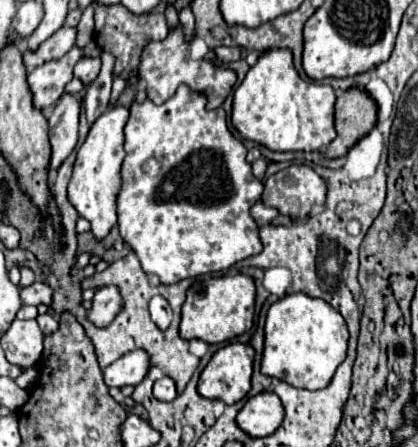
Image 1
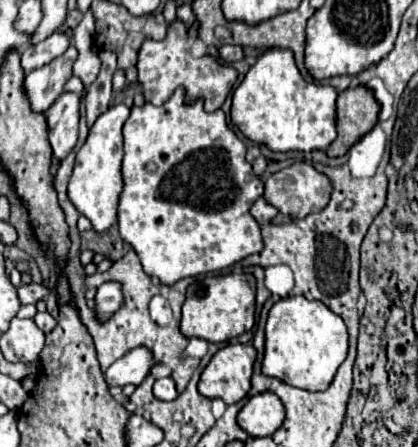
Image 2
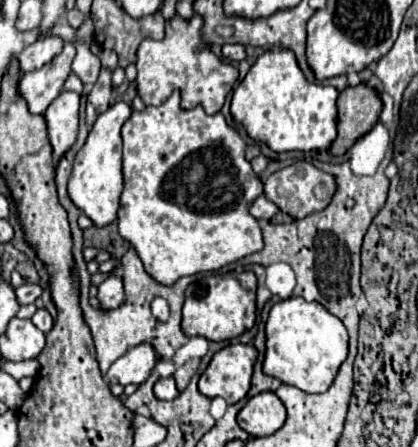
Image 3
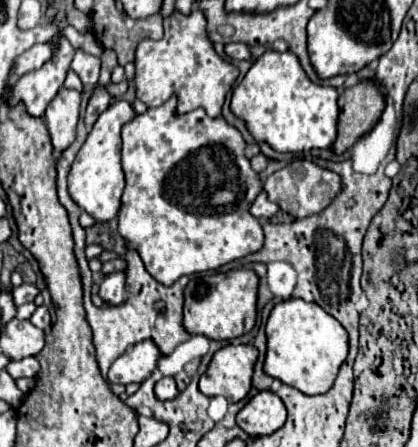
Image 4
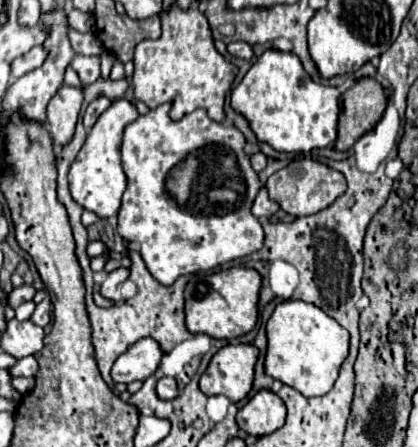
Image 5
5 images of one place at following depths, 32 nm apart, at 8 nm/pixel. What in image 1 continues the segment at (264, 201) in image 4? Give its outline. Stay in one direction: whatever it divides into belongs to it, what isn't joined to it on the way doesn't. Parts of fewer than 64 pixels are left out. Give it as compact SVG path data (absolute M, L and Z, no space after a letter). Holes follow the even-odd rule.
M258 200L258 202L252 206L250 214L252 214L252 218L256 220L256 224L262 226L262 224L272 222L272 220L278 216L278 210L276 210L276 208L270 208L270 206L266 206L262 200Z

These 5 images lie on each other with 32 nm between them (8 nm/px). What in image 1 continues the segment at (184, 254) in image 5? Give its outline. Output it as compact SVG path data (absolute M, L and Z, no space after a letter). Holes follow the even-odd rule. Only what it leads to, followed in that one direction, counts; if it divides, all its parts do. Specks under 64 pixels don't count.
M180 86L176 94L160 106L150 100L142 104L134 102L124 126L126 158L122 164L122 190L118 194L120 236L136 252L142 270L156 274L162 284L176 284L190 276L220 272L262 252L258 224L252 220L250 208L260 200L264 184L252 174L244 144L228 130L224 110L216 108L208 112L204 106L206 98L202 94Z

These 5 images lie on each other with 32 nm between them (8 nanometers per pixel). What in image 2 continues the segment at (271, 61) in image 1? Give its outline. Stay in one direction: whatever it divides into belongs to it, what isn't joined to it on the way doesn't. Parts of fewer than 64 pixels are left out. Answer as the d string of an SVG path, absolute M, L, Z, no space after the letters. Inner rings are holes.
M272 48L272 50L266 50L256 60L256 64L248 70L246 78L234 90L232 122L244 132L246 138L250 138L258 144L266 144L274 152L324 150L336 138L336 96L338 96L338 92L332 86L308 84L302 78L300 70L296 68L292 52L282 50L282 48Z

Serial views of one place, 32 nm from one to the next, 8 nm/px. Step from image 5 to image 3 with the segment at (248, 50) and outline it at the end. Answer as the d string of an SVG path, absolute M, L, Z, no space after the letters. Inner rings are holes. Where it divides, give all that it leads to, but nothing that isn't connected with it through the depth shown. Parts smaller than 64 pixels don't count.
M224 44L222 54L228 60L244 60L246 58L246 48L242 44Z

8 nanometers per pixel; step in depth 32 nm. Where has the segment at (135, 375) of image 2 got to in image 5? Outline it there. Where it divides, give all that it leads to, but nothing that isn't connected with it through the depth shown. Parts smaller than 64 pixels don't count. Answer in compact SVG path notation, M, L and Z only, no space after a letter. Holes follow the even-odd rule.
M140 338L132 344L112 366L114 382L130 384L134 380L146 380L152 376L162 360L162 348L152 338Z

